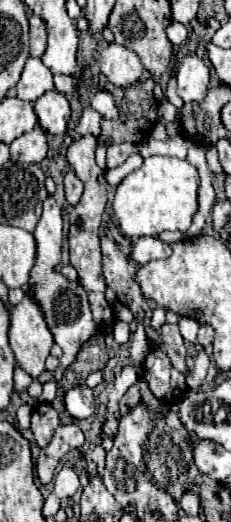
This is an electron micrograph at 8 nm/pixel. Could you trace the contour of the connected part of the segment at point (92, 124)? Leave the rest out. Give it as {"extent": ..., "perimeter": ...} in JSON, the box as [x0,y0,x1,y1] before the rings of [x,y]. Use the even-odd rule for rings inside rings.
{"extent":[74,108,102,140],"perimeter":[[[86,108],[84,112],[82,112],[82,118],[78,120],[78,124],[76,124],[76,134],[74,134],[74,140],[78,140],[78,138],[82,138],[82,136],[86,136],[86,134],[94,134],[94,136],[100,136],[100,120],[102,120],[102,116],[98,114],[98,112],[94,112],[92,108]]]}

